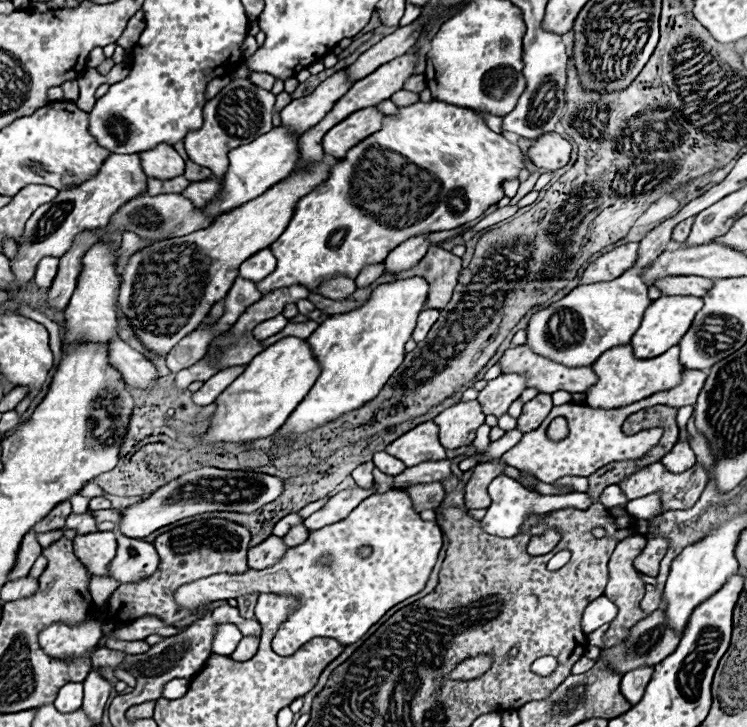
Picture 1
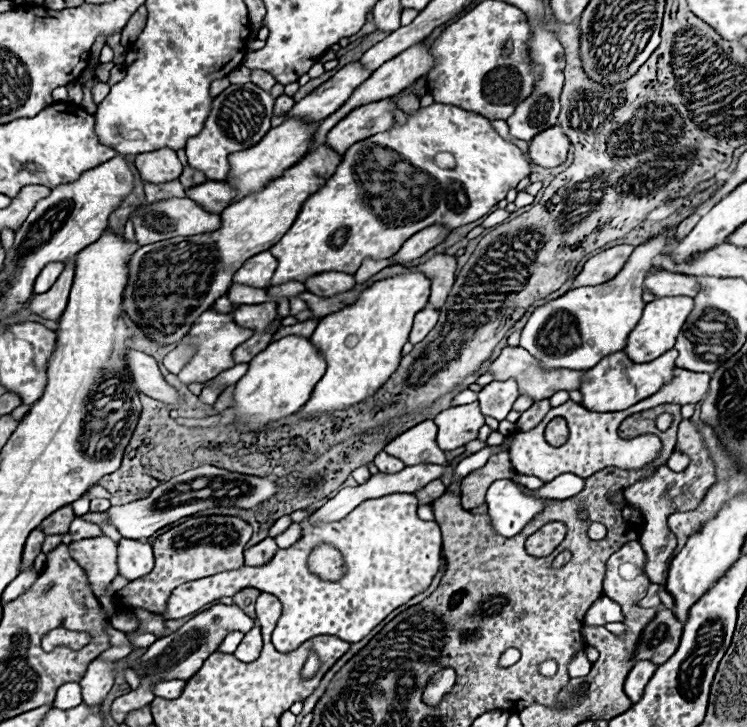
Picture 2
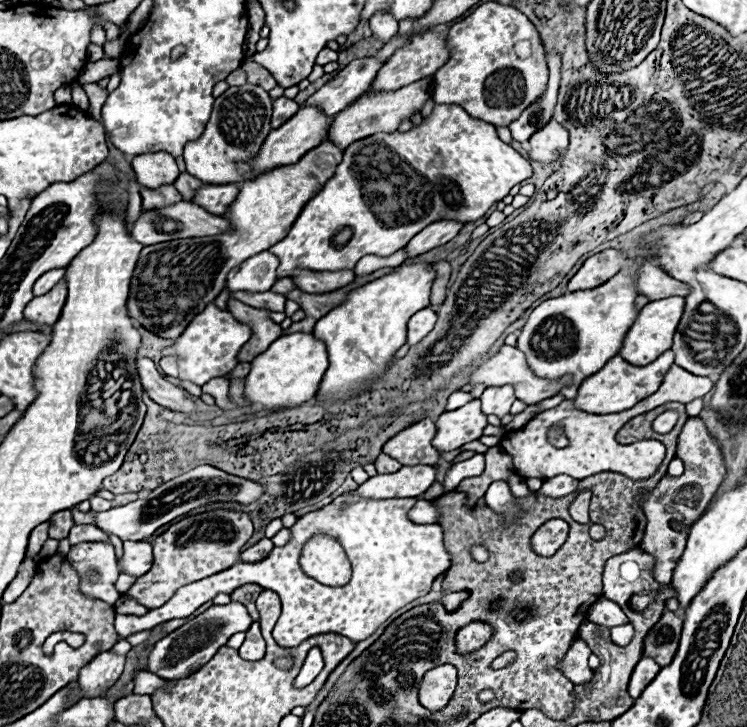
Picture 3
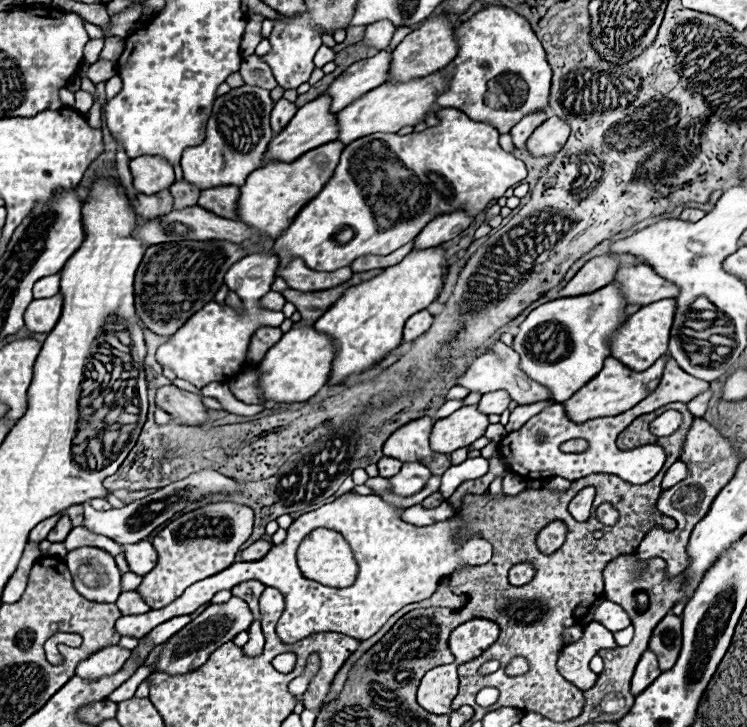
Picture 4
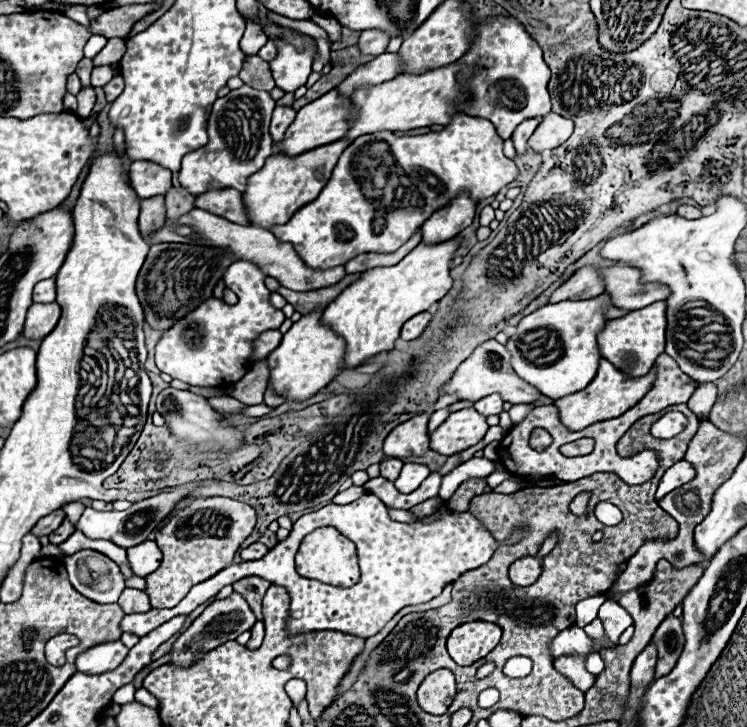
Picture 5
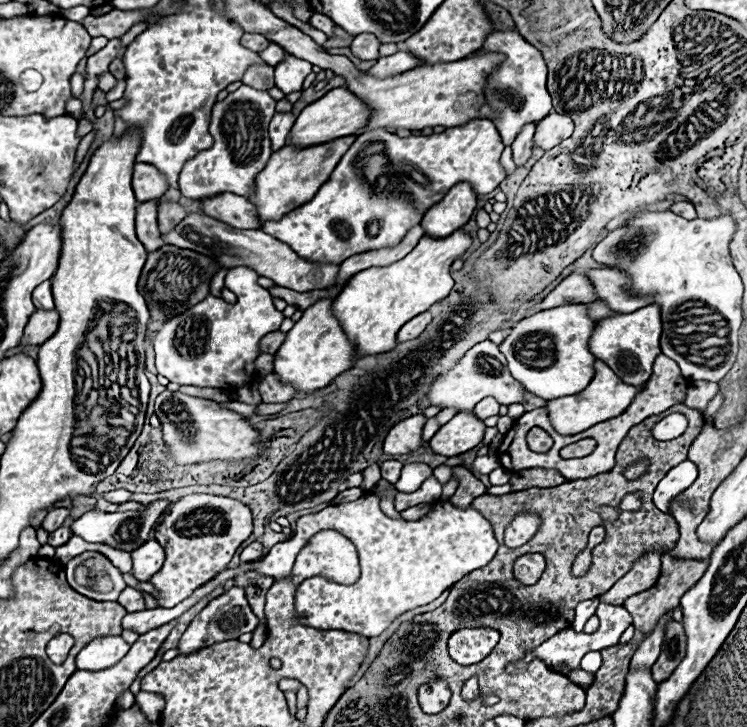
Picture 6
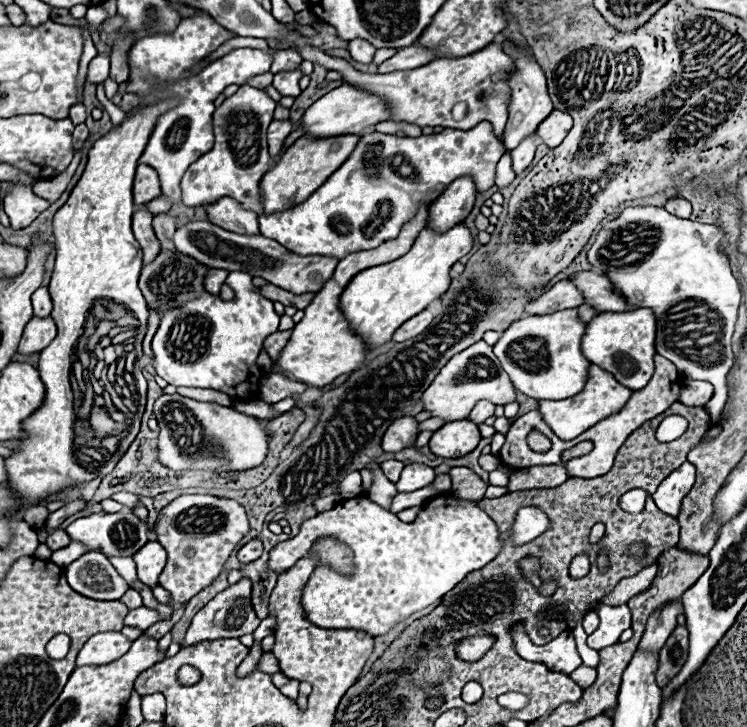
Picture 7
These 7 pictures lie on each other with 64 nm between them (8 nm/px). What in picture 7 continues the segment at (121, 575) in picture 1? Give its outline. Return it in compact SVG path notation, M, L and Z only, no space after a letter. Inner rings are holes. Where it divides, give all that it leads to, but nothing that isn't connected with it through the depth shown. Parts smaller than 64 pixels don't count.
M148 542L140 552L134 556L138 566L138 580L146 586L158 586L158 576L166 566L166 550L158 542Z

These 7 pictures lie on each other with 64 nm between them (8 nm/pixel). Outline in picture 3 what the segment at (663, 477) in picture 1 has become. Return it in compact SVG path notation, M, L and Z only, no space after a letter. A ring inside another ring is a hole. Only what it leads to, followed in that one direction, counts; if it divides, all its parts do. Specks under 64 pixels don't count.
M688 418L688 422L684 424L684 428L680 432L680 440L678 440L678 452L680 452L680 460L686 464L686 472L678 478L664 476L664 480L658 482L654 492L642 504L646 518L648 518L648 526L646 526L644 538L640 542L640 548L658 560L658 564L656 564L658 568L654 574L658 576L660 584L672 582L672 572L674 572L674 568L684 552L684 544L688 538L688 532L672 530L668 522L678 520L678 522L684 522L688 526L692 522L696 522L706 512L710 500L714 498L714 494L718 492L720 484L724 482L724 478L728 474L722 446L706 430L706 424L700 418Z

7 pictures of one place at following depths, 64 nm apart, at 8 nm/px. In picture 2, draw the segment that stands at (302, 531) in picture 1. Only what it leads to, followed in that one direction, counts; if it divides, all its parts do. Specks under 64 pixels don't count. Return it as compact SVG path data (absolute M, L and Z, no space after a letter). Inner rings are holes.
M292 524L292 526L288 526L282 534L278 534L274 540L276 540L276 544L280 546L280 548L288 548L288 546L292 546L292 544L296 544L298 540L300 540L300 524Z

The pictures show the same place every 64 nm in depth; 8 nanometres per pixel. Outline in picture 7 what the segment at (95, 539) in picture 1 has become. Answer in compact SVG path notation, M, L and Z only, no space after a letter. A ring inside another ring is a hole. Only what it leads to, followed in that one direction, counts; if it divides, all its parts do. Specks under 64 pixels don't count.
M86 552L64 568L68 584L92 600L120 600L130 588L100 552Z

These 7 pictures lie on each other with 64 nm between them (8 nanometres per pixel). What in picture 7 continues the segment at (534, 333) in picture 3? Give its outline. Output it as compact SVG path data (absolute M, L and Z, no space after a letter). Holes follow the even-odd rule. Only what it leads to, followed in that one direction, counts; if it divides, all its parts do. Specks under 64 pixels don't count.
M560 310L548 316L528 316L516 320L494 344L500 368L510 376L518 392L536 400L560 400L574 396L586 384L590 362L582 354L582 336L586 324L578 320L576 310Z

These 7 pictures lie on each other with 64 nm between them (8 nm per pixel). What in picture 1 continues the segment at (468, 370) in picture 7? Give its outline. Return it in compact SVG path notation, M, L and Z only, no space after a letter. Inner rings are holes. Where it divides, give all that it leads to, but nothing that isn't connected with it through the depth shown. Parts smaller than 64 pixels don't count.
M514 346L508 348L502 358L498 360L500 370L510 374L524 374L526 376L526 388L534 388L538 394L554 394L558 390L566 390L566 392L586 392L594 382L596 382L596 374L592 372L590 366L584 368L568 368L562 364L552 364L552 360L544 358L544 356L534 356L534 352L528 346Z

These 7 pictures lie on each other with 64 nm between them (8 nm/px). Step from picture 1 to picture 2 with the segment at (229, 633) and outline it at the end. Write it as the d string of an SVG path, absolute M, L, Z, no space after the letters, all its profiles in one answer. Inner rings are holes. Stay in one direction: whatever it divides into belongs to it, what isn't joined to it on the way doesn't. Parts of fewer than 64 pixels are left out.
M230 632L230 634L224 638L224 642L218 646L218 650L220 650L220 652L234 652L236 646L242 642L242 638L244 638L242 632Z

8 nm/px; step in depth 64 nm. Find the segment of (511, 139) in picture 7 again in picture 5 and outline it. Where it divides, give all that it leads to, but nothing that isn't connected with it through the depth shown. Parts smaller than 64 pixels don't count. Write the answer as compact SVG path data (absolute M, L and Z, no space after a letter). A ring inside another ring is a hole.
M490 18L478 24L476 30L476 42L460 58L458 64L474 64L482 68L478 68L468 80L472 100L462 106L462 110L476 118L486 118L494 122L498 134L508 140L520 122L546 116L550 112L550 94L546 90L550 70L542 58L540 46L514 18Z

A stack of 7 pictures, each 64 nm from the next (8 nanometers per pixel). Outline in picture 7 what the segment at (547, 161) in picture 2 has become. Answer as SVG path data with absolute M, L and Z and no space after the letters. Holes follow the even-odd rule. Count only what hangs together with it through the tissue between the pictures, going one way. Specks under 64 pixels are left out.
M554 110L538 128L538 136L542 138L542 142L548 146L548 148L556 148L570 132L572 128L572 116L566 114L566 112L560 112L560 110Z

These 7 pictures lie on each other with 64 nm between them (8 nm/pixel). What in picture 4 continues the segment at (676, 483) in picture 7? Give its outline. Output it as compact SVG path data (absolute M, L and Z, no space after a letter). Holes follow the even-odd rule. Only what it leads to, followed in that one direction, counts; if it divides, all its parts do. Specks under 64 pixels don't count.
M674 462L670 468L668 468L668 472L664 474L664 478L662 478L662 490L668 490L668 488L672 488L676 482L680 482L680 480L684 480L688 476L688 468L686 468L686 464L684 462Z

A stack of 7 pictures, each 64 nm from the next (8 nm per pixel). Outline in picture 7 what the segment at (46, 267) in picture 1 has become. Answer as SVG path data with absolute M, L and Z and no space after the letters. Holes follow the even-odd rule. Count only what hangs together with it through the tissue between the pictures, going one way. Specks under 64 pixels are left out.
M38 288L32 294L32 308L34 308L34 318L48 318L50 316L52 302L50 302L46 288Z

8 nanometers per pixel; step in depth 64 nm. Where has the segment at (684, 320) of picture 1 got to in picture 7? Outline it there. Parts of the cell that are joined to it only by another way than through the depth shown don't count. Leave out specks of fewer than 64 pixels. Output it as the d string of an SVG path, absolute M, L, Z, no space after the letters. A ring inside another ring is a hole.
M638 308L630 312L602 312L590 320L590 326L582 338L582 352L590 360L612 374L622 386L630 390L644 388L654 374L654 338L656 320L650 308Z

